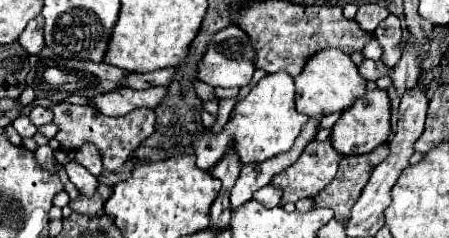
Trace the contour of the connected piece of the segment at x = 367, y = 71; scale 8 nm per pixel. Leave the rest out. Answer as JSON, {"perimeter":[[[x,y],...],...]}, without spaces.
{"perimeter":[[[363,60],[357,68],[359,68],[359,74],[371,82],[375,82],[385,74],[391,74],[391,68],[387,68],[383,62],[373,62],[373,60]]]}

